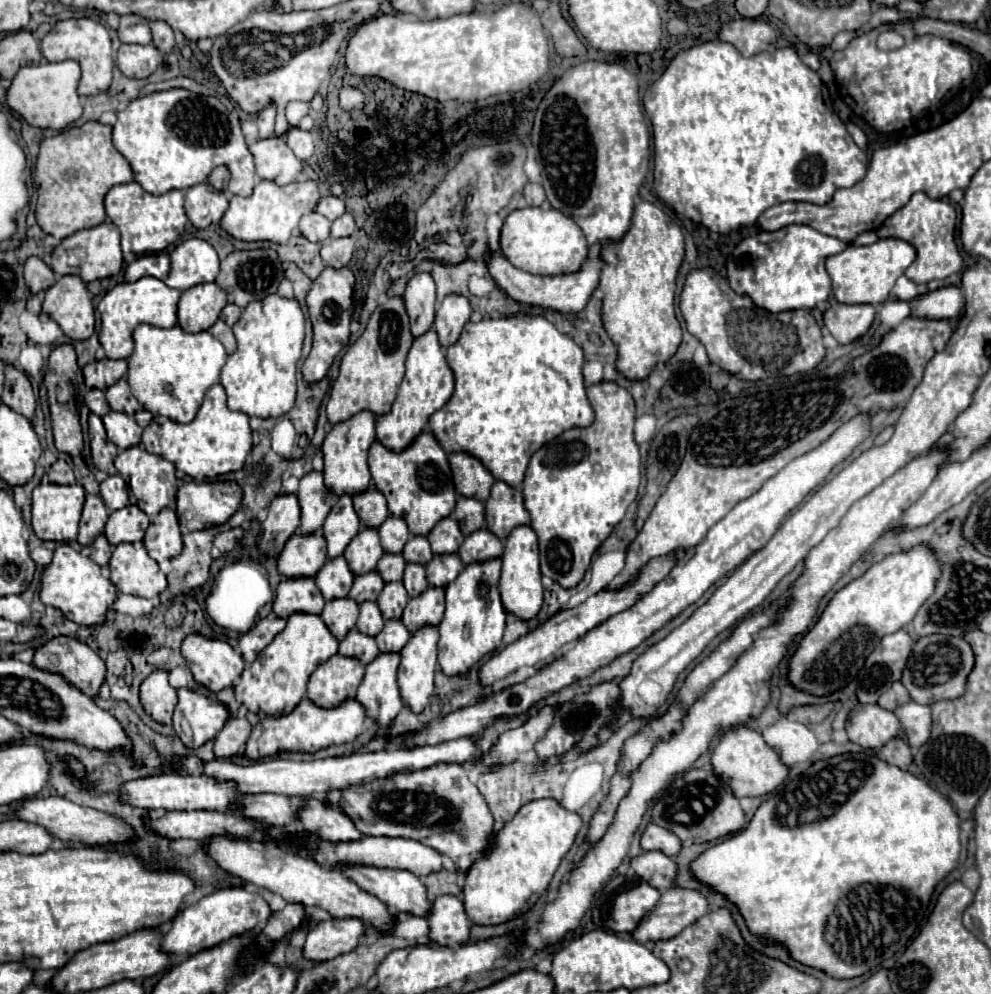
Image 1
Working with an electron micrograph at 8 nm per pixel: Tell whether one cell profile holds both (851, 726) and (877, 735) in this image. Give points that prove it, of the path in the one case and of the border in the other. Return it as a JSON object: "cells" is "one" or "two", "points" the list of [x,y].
{"cells":"one","points":[[864,730]]}

